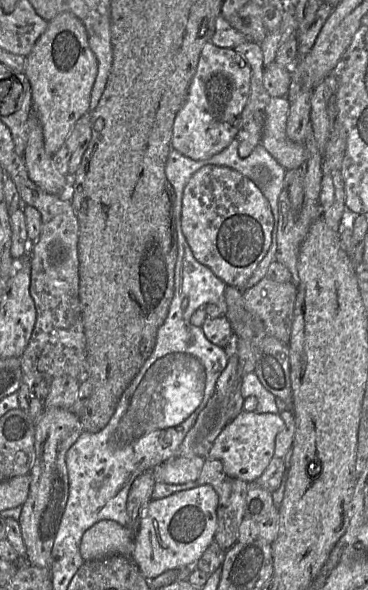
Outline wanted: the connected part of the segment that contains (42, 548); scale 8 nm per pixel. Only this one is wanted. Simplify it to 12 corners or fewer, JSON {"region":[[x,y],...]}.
{"region":[[71,409],[35,422],[18,520],[26,560],[50,570],[69,497],[66,453],[83,431]]}

